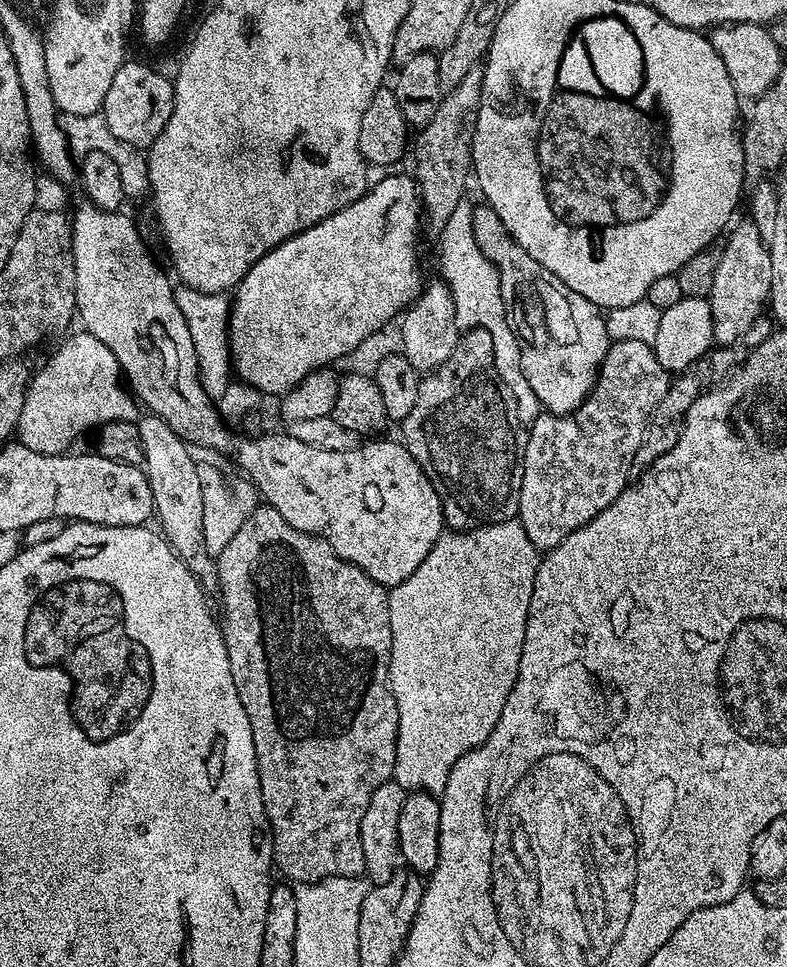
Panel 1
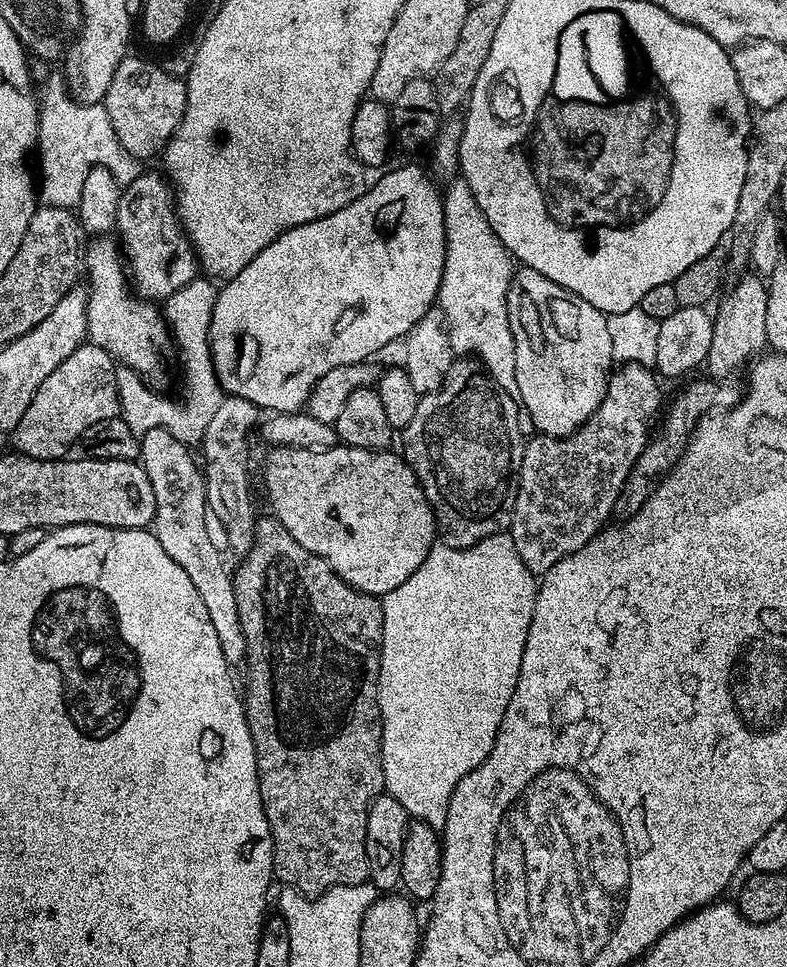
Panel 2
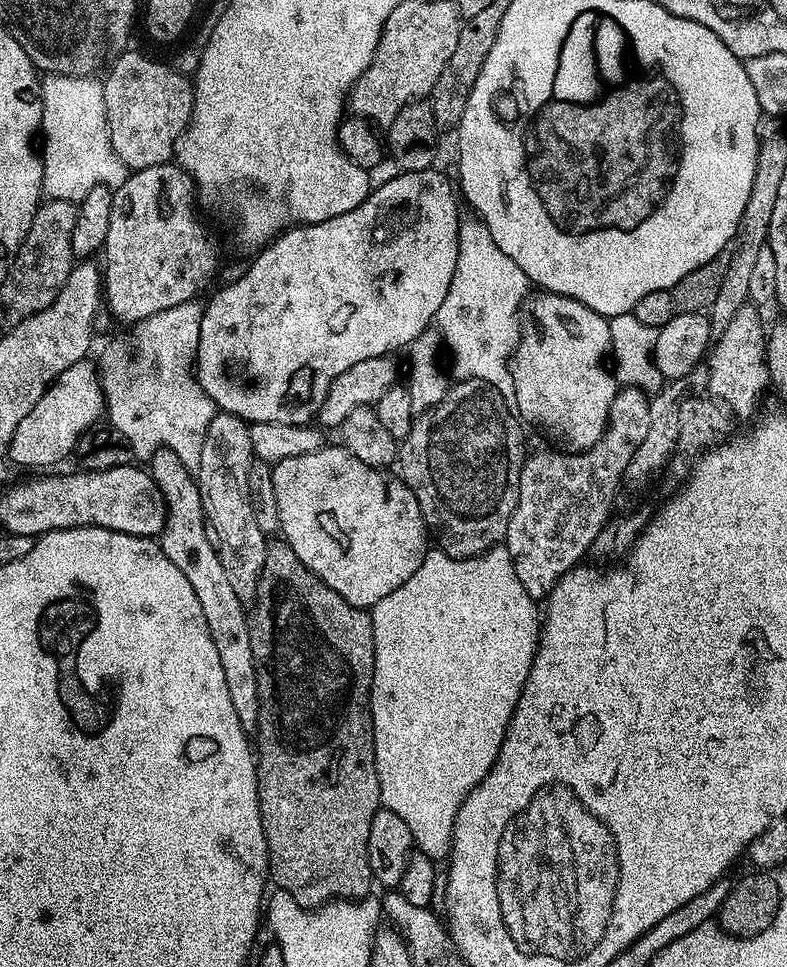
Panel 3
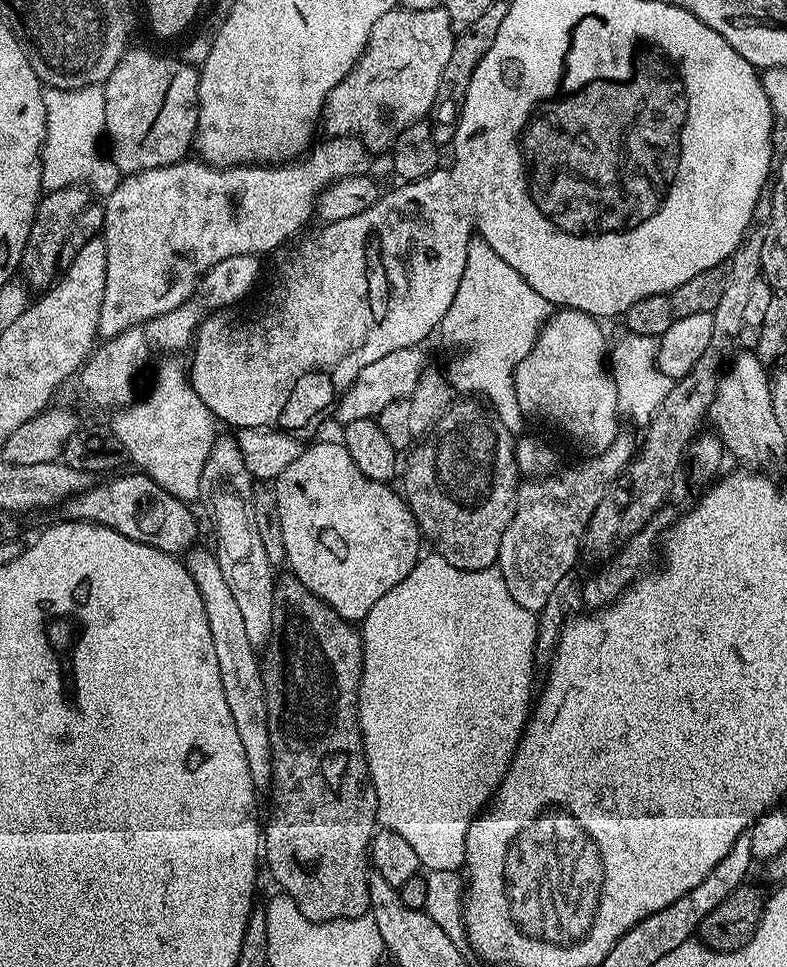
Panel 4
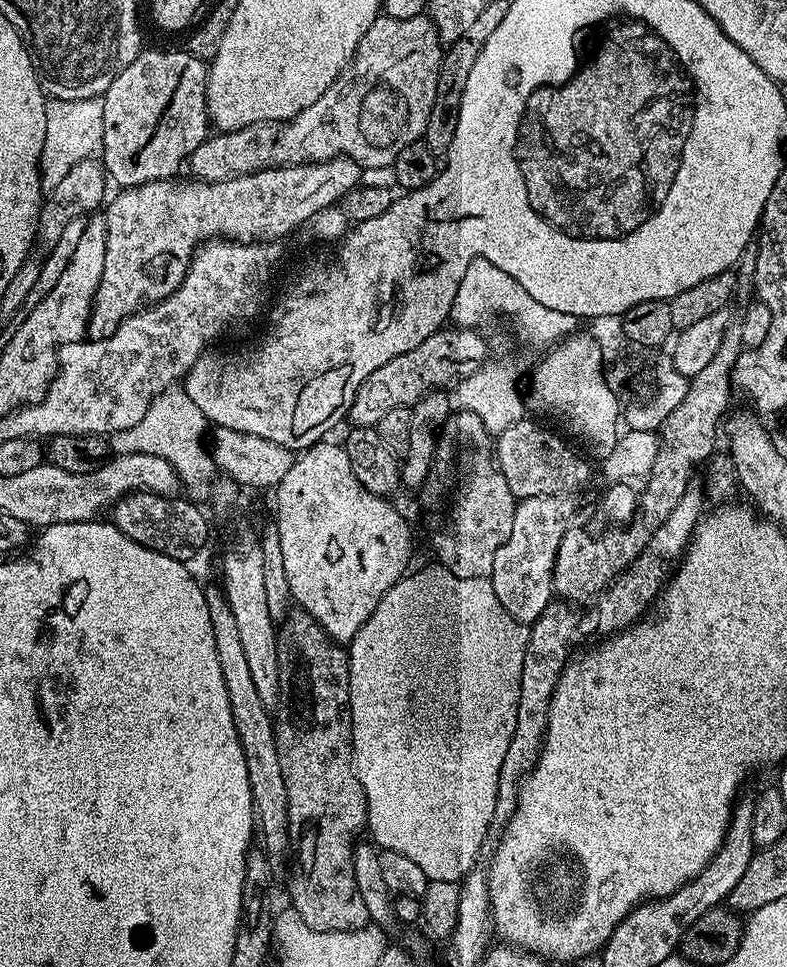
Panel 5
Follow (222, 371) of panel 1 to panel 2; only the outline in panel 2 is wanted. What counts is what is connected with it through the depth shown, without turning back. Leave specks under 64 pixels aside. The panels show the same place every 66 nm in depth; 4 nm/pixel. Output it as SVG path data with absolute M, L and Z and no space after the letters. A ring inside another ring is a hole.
M208 278L192 280L182 290L170 294L162 304L162 315L170 329L174 348L176 344L177 350L180 351L185 404L179 404L176 400L159 400L152 393L155 391L146 386L145 381L134 370L123 366L115 369L116 389L120 399L119 415L134 433L143 434L155 428L164 428L182 443L196 446L203 441L206 426L210 426L210 418L214 418L218 406L222 406L226 393L220 387L210 354L210 318L214 314L218 291L217 285L211 283L215 284Z

